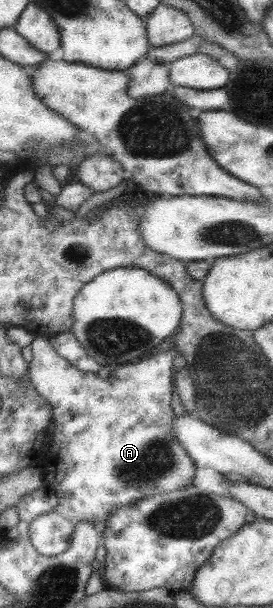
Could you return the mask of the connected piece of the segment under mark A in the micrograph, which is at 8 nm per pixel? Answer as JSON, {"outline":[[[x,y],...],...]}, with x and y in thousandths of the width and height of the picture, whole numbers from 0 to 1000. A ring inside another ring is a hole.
{"outline":[[[161,553],[121,556],[117,594],[103,602],[103,623],[168,663],[190,671],[198,711],[190,734],[176,743],[176,763],[161,766],[161,793],[190,796],[216,819],[198,839],[128,852],[106,865],[106,883],[125,901],[161,914],[205,914],[234,908],[267,887],[289,859],[333,859],[381,868],[414,839],[542,819],[560,813],[623,813],[674,806],[718,785],[714,760],[630,712],[630,696],[648,686],[630,674],[634,622],[645,607],[637,590],[652,577],[560,579],[502,599],[447,602],[403,613],[388,625],[352,613],[308,613],[249,592],[220,587],[179,558]]]}

